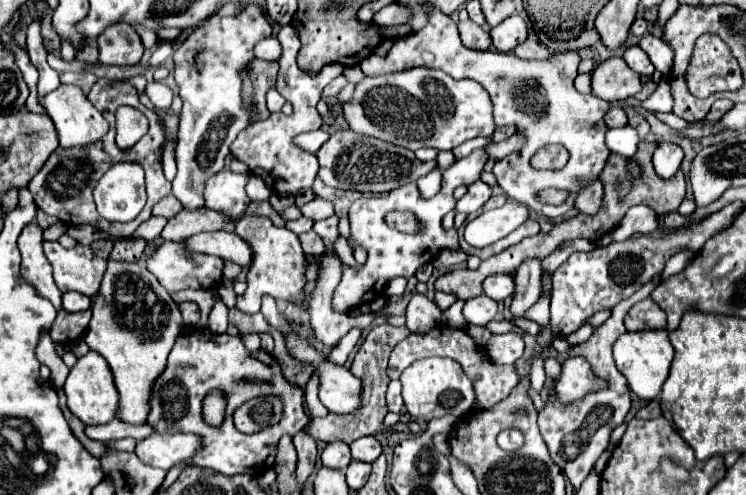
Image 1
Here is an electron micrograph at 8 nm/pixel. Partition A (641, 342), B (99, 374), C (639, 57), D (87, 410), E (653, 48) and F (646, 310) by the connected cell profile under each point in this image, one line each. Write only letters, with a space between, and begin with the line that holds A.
A
B D
C
E
F

